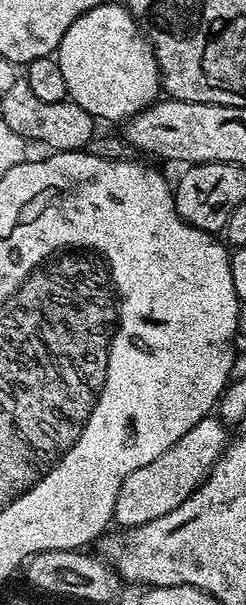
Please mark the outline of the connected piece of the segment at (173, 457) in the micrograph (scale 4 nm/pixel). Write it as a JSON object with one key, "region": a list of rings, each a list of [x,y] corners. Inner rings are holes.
{"region":[[[217,415],[206,416],[180,442],[168,446],[156,462],[148,462],[148,466],[140,466],[128,478],[122,480],[120,494],[116,494],[113,523],[119,529],[139,528],[152,518],[164,518],[168,510],[176,510],[180,502],[184,502],[206,480],[206,475],[212,471],[214,464],[222,457],[228,443],[227,425]]]}

